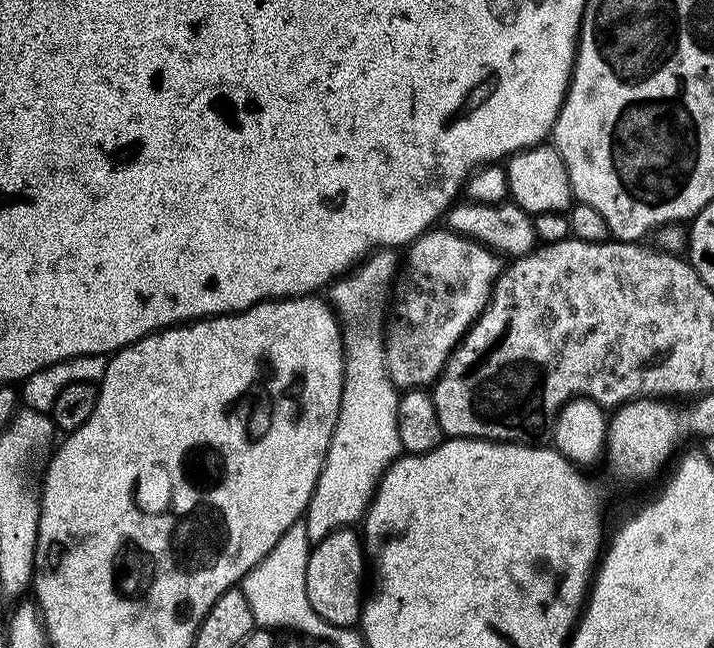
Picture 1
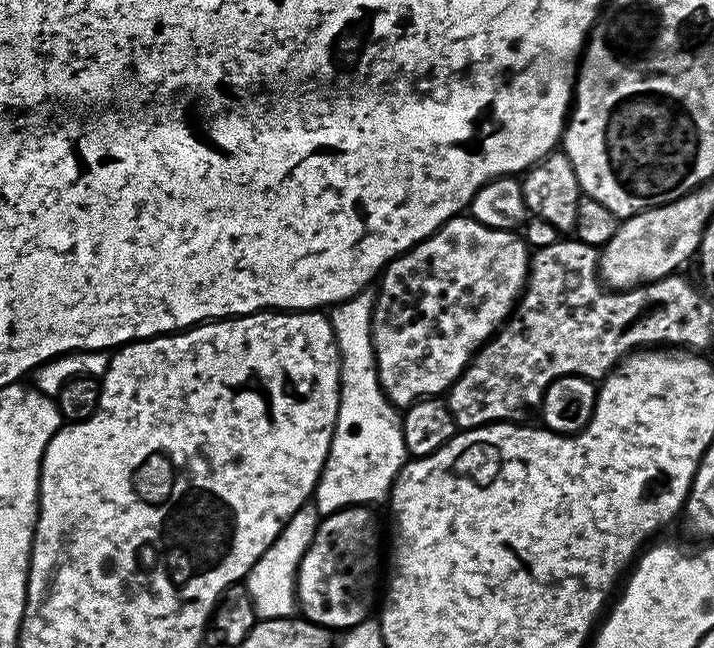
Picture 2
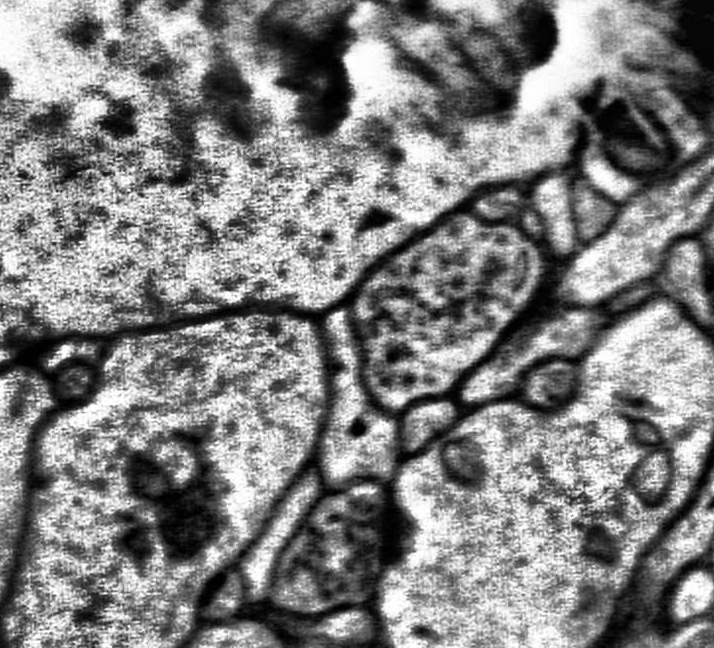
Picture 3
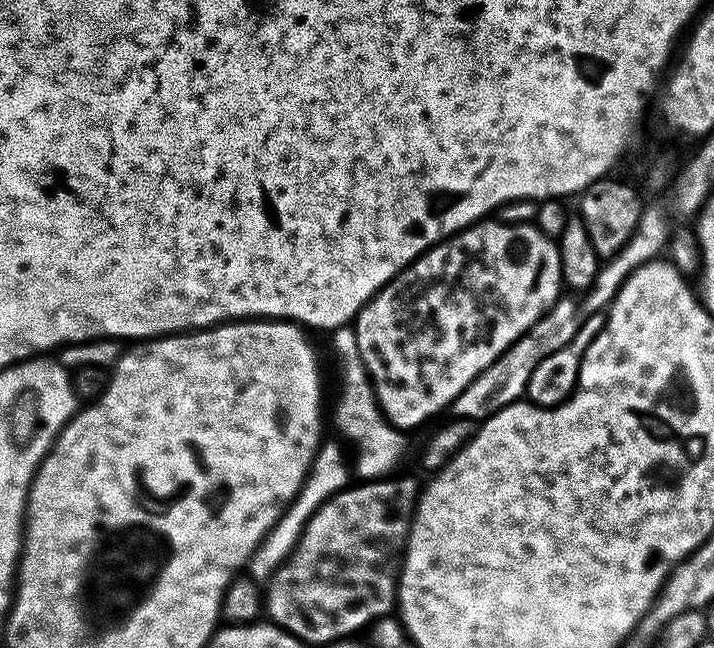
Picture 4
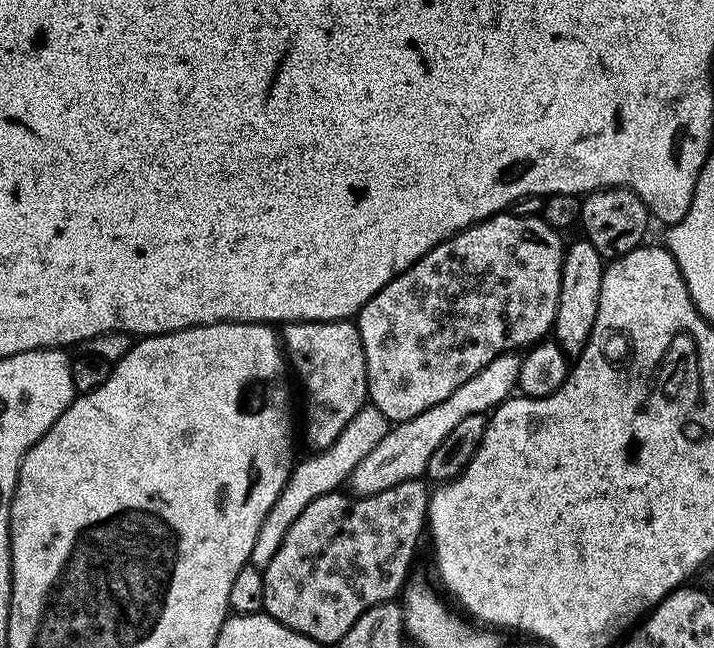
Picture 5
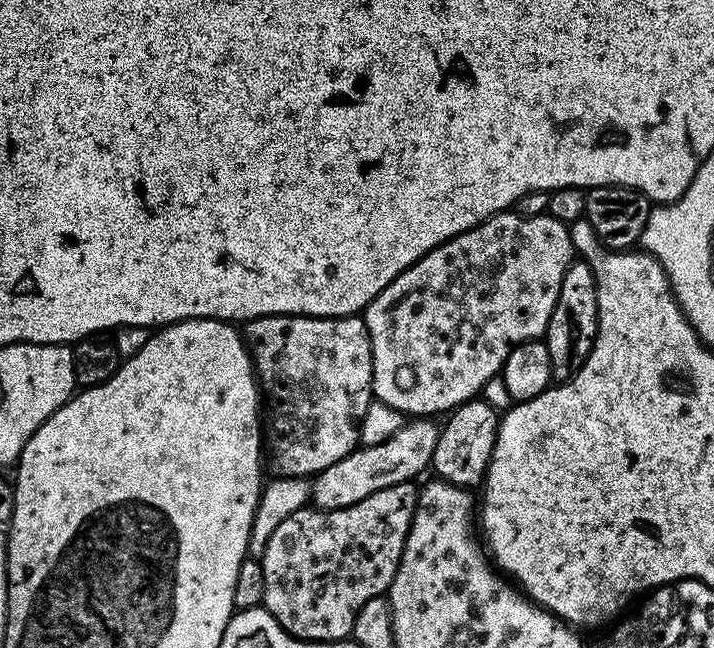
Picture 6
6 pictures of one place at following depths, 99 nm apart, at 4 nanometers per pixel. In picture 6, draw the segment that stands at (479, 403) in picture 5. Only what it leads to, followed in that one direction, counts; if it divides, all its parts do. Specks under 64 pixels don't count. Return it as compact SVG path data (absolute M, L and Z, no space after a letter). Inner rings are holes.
M412 418L401 423L400 428L386 442L378 446L357 446L342 462L334 462L322 470L311 481L310 500L317 508L345 508L386 490L386 486L398 486L407 480L415 481L416 475L432 463L435 443L438 442L440 428L432 418Z

